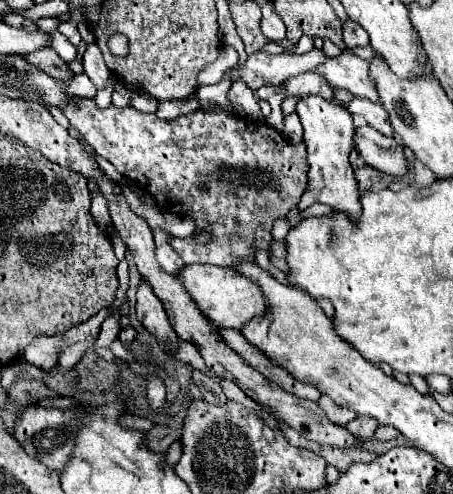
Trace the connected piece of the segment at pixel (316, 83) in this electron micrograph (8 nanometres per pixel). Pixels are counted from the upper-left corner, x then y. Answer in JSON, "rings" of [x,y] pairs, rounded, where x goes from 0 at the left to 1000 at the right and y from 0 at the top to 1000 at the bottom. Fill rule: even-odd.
{"rings":[[[678,146],[678,150],[660,150],[651,158],[638,158],[629,166],[634,174],[634,194],[673,194],[673,190],[704,190],[717,194],[722,202],[735,202],[740,182],[695,146]]]}

